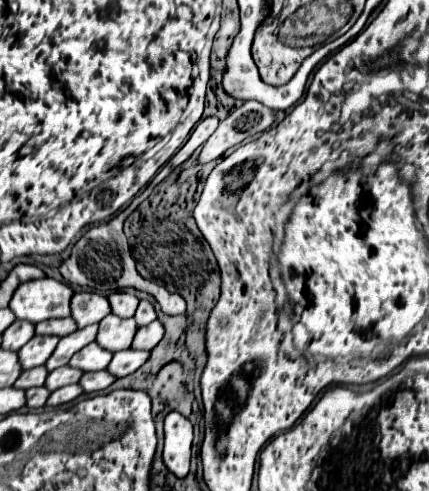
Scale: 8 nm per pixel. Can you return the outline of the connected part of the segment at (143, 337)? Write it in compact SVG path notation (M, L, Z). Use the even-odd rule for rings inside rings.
M160 320L140 328L136 332L136 338L132 342L132 348L138 348L138 350L152 350L160 340L164 338L164 326Z

